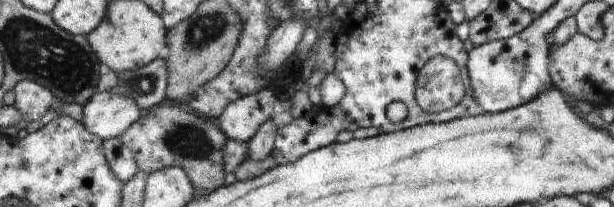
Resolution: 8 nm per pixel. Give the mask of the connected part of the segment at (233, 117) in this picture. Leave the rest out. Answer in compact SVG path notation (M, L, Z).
M267 87L259 93L248 94L227 105L217 120L229 138L248 142L259 130L260 124L273 117L278 105L275 92Z

